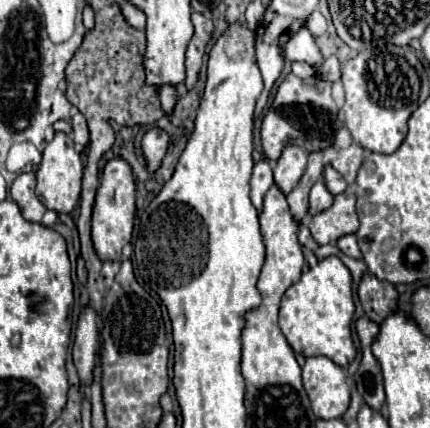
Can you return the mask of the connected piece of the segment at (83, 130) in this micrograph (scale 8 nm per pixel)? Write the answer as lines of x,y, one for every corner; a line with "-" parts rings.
74,113
72,129
74,129
76,149
84,149
88,145
88,125
86,125
86,119
84,119
82,113

